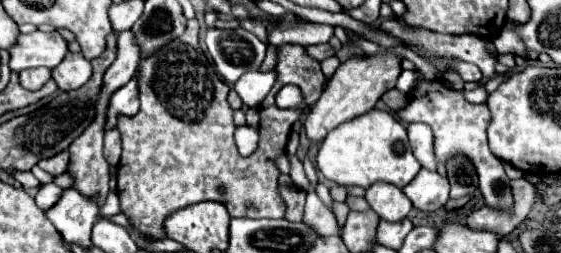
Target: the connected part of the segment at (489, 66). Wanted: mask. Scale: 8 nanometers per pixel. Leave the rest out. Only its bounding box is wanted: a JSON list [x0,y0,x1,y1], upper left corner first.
[381,18,497,78]

